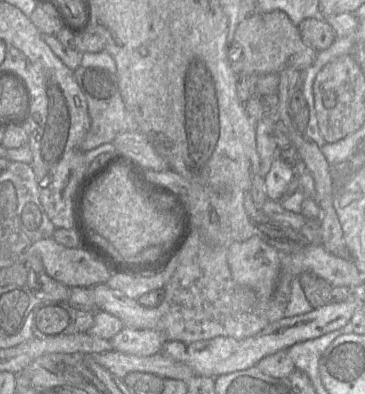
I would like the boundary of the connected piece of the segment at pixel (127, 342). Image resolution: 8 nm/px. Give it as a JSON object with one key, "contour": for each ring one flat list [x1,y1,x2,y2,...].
{"contour":[[124,327,110,341,113,350,139,357,161,352,166,342,164,337,156,331,128,327]]}

